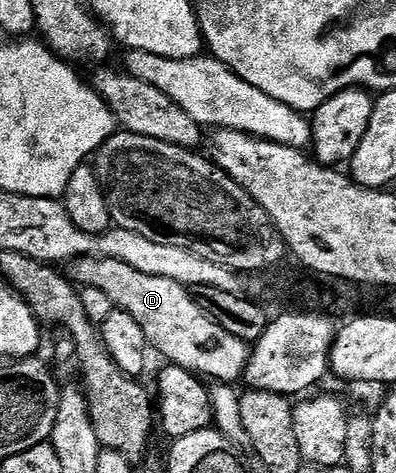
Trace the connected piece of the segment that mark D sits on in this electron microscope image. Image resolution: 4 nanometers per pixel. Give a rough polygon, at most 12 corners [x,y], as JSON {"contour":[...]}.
{"contour":[[81,256],[75,285],[104,290],[171,365],[233,385],[248,344],[186,285]]}

